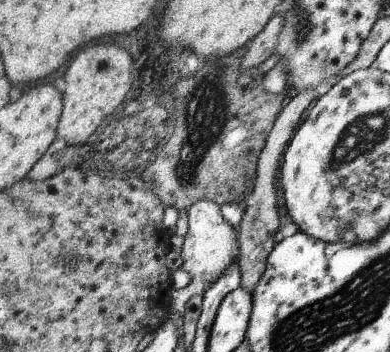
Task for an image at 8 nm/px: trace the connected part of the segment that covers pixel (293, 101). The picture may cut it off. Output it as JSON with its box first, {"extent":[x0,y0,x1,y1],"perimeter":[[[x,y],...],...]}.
{"extent":[238,88,316,294],"perimeter":[[[306,88],[299,92],[292,92],[287,100],[285,107],[279,114],[272,128],[271,134],[268,136],[267,146],[259,158],[256,166],[256,180],[253,184],[254,191],[245,200],[246,209],[238,228],[238,245],[240,248],[240,257],[238,258],[238,269],[241,273],[240,288],[245,289],[252,294],[259,280],[263,276],[266,269],[268,256],[275,248],[275,234],[279,229],[279,214],[277,213],[277,172],[279,172],[279,164],[281,157],[287,148],[287,144],[293,138],[294,132],[301,122],[303,112],[309,108],[309,104],[316,97],[316,90]]]}

